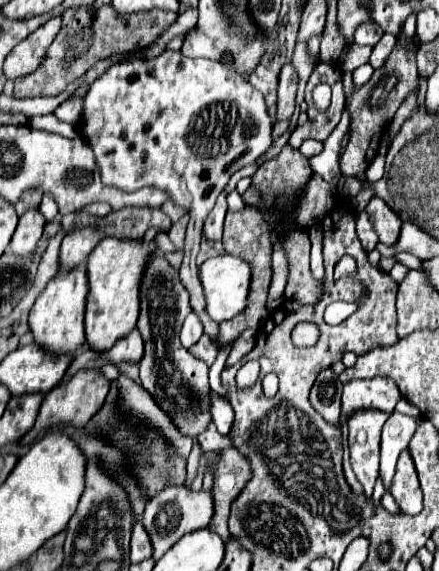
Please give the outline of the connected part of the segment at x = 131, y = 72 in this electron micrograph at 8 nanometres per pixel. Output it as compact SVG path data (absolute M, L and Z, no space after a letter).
M165 51L155 59L131 59L113 65L105 75L101 75L85 97L81 133L83 139L91 145L97 165L101 169L101 179L105 185L115 185L123 191L137 191L141 187L161 187L171 195L171 201L185 207L191 215L187 227L184 256L179 270L181 282L190 295L192 310L199 316L205 333L221 351L225 347L219 341L219 323L213 321L206 313L206 300L199 279L196 257L200 250L203 221L215 205L215 199L229 183L229 177L241 167L253 163L263 155L273 139L273 119L267 113L263 95L249 85L249 81L235 71L225 69L217 61L207 59L189 59L181 51Z

